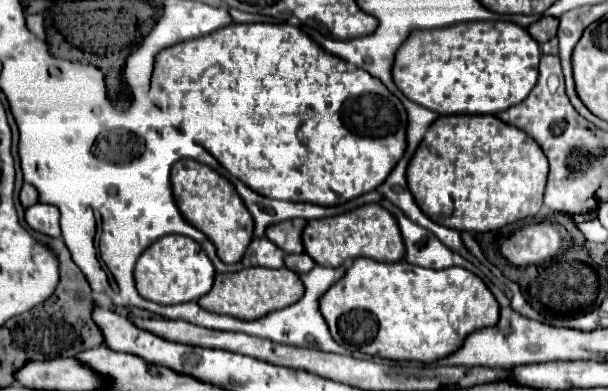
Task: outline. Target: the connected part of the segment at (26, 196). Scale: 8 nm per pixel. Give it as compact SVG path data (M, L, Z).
M23 184L23 188L21 188L21 196L19 196L19 200L21 200L21 204L23 204L23 208L29 208L29 206L33 206L33 204L37 204L37 190L31 186L31 184Z

